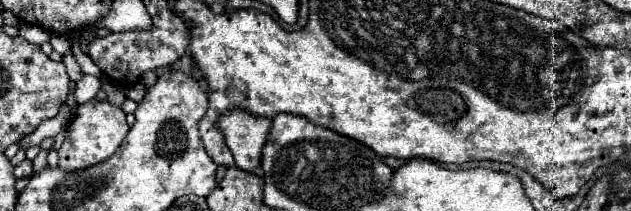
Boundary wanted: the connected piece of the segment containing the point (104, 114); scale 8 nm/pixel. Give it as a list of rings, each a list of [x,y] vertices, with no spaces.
[[[96,99],[78,105],[76,115],[66,129],[66,139],[58,149],[58,157],[60,157],[58,167],[64,171],[76,171],[76,169],[88,169],[92,165],[98,165],[116,153],[116,149],[120,147],[126,135],[128,135],[126,115],[120,107]]]

